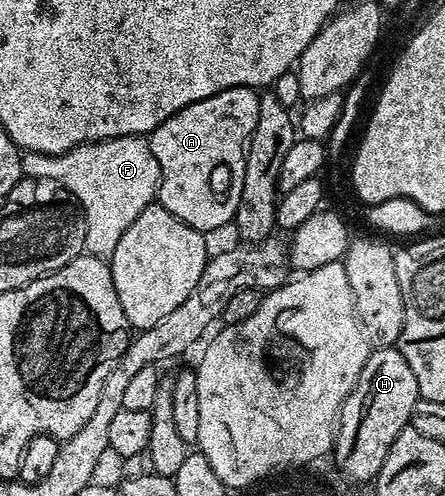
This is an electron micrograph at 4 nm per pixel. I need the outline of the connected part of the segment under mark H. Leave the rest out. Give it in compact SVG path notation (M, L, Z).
M399 346L375 348L366 365L362 365L362 373L358 373L358 381L340 410L334 444L334 456L340 466L337 468L352 479L375 480L382 461L386 461L386 453L390 453L390 445L394 445L394 437L411 424L420 398L414 369L402 357Z

